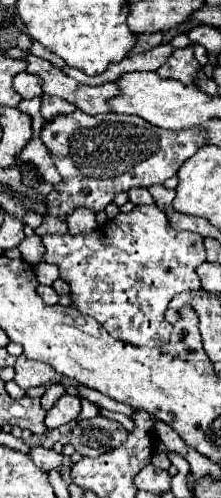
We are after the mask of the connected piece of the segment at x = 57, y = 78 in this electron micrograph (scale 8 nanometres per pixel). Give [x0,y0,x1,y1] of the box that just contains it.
[17,34,119,114]

